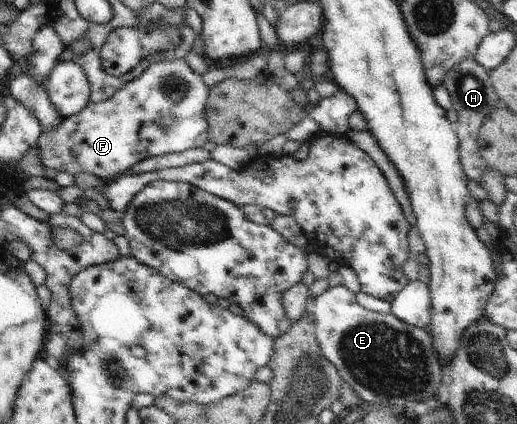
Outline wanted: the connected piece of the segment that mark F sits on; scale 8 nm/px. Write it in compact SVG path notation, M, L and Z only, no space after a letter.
M166 59L150 64L139 78L128 82L110 99L98 103L89 100L83 110L64 119L56 129L43 132L36 145L42 164L50 172L45 177L46 183L49 185L54 182L54 173L62 171L73 176L89 172L102 180L110 179L112 176L126 173L147 159L203 147L209 140L206 115L208 96L209 87L203 82L203 76L196 74L184 59Z

